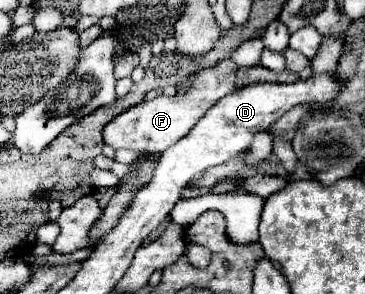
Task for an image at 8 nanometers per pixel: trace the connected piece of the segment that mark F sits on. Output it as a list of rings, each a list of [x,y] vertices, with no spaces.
[[[220,60],[216,66],[204,68],[194,78],[190,90],[186,90],[184,94],[176,94],[172,98],[158,96],[154,100],[142,100],[140,104],[132,106],[130,110],[126,110],[124,114],[120,114],[118,118],[114,118],[112,122],[104,126],[104,132],[102,132],[104,144],[112,146],[114,150],[128,148],[138,152],[164,152],[174,142],[184,138],[192,130],[192,126],[198,122],[198,118],[202,118],[202,114],[206,114],[206,110],[214,106],[214,102],[218,102],[220,98],[236,90],[236,84],[234,84],[236,70],[238,66],[232,60]]]

